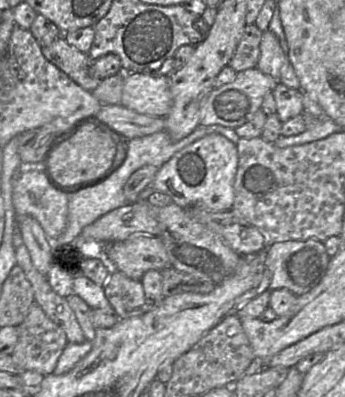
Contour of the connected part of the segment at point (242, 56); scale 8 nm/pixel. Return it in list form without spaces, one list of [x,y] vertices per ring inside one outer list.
[[[255,24],[245,25],[241,39],[229,62],[235,72],[255,68],[260,56],[263,32]]]

